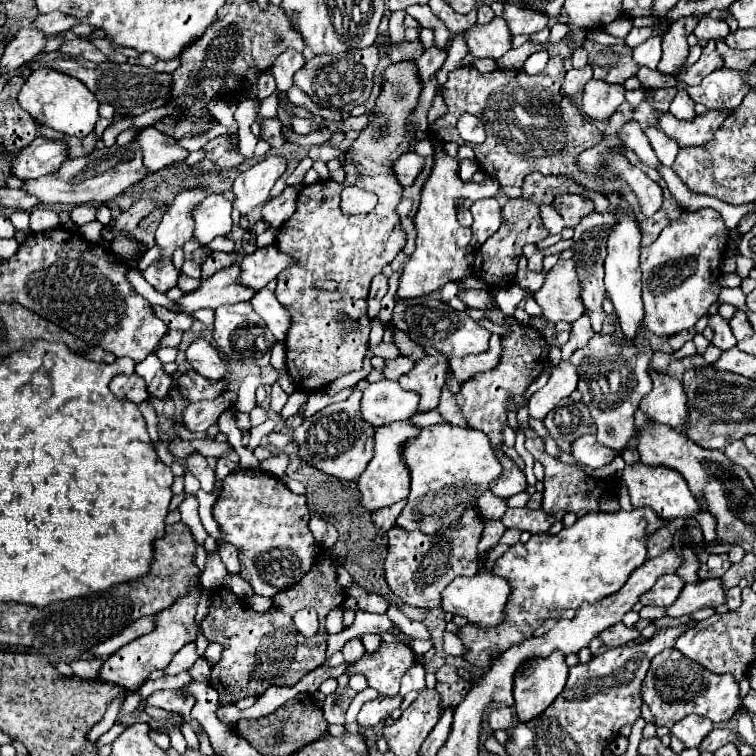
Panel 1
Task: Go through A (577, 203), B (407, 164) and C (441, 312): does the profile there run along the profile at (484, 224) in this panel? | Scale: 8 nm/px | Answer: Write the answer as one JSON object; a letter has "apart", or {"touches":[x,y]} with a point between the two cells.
{"A":"apart","B":"apart","C":"apart"}

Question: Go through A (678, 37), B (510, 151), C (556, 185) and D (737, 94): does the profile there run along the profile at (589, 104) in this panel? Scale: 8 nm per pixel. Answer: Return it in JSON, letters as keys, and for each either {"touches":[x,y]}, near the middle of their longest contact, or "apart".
{"A":"apart","B":{"touches":[587,118]},"C":"apart","D":"apart"}

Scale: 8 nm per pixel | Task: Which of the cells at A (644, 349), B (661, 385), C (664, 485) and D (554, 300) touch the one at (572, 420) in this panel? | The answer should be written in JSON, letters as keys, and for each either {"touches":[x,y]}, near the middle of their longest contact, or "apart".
{"A":{"touches":[589,412]},"B":"apart","C":"apart","D":"apart"}

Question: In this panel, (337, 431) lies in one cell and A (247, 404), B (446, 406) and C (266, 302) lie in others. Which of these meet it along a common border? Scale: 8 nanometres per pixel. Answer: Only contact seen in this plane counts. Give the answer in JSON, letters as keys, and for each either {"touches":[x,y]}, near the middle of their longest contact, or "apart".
{"A":"apart","B":"apart","C":"apart"}

